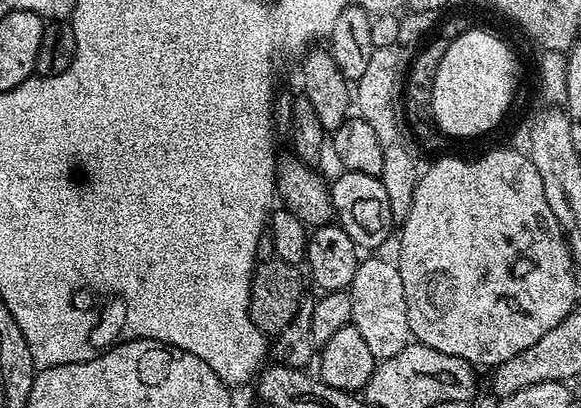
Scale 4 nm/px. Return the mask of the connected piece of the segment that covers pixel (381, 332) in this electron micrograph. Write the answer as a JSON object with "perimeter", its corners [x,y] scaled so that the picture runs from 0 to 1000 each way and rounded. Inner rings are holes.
{"perimeter":[[[639,623],[620,635],[614,672],[608,672],[608,691],[601,723],[608,740],[604,792],[620,814],[621,828],[635,848],[645,885],[656,885],[688,868],[690,858],[709,841],[711,826],[704,799],[704,770],[697,750],[697,691],[690,691],[685,645],[657,637],[652,623]]]}

